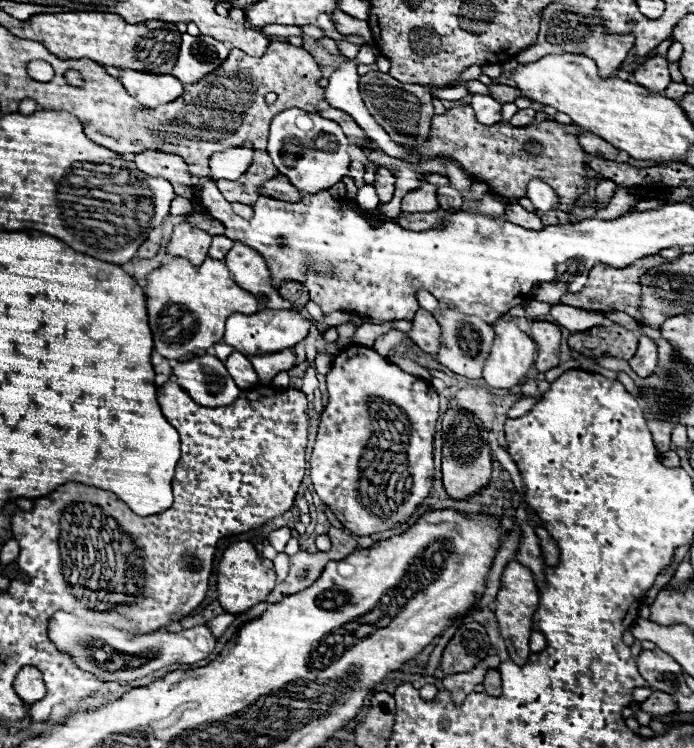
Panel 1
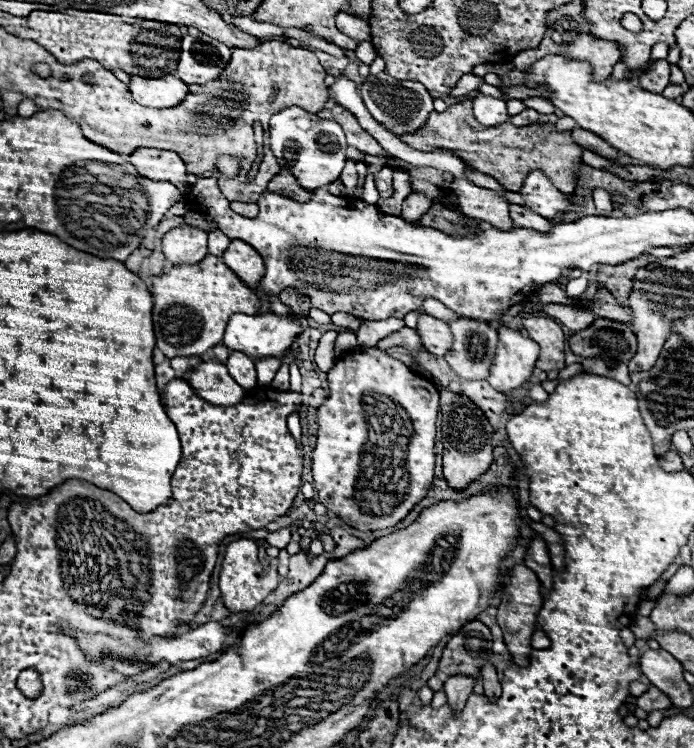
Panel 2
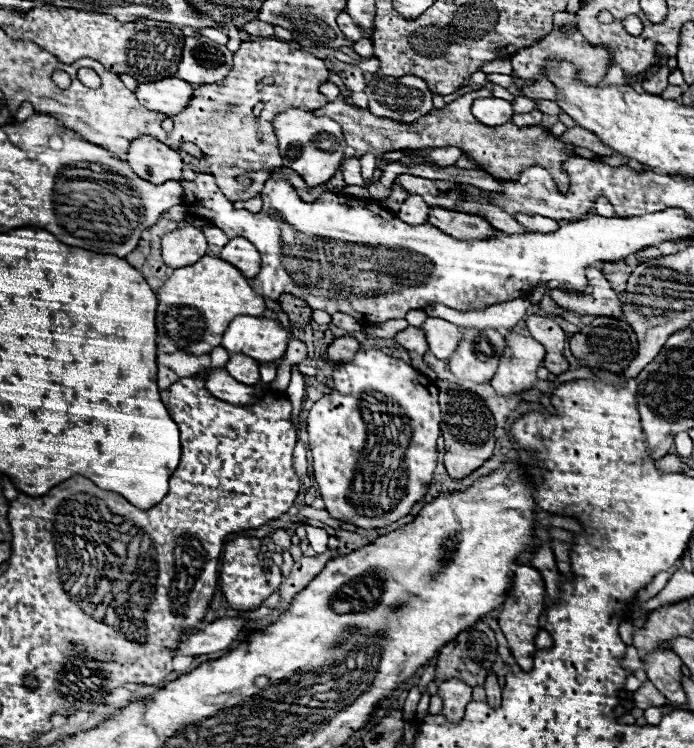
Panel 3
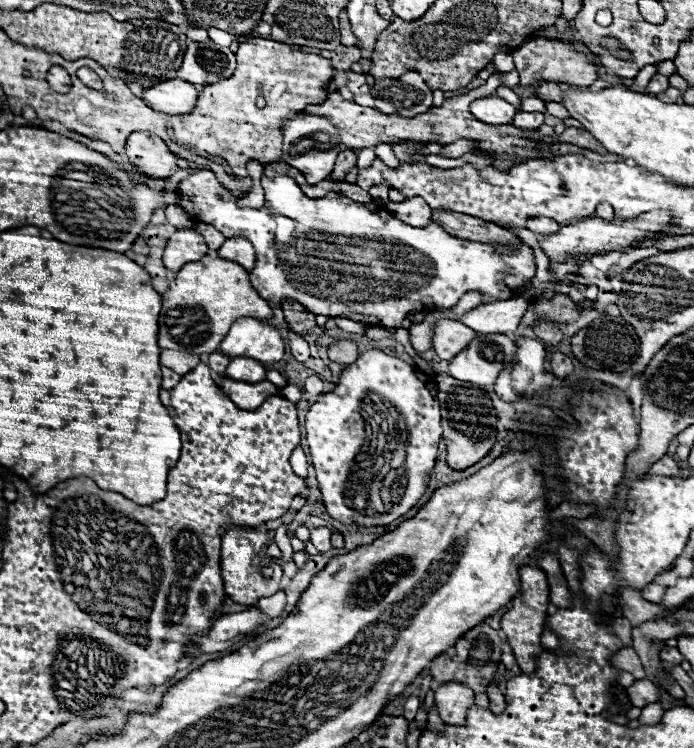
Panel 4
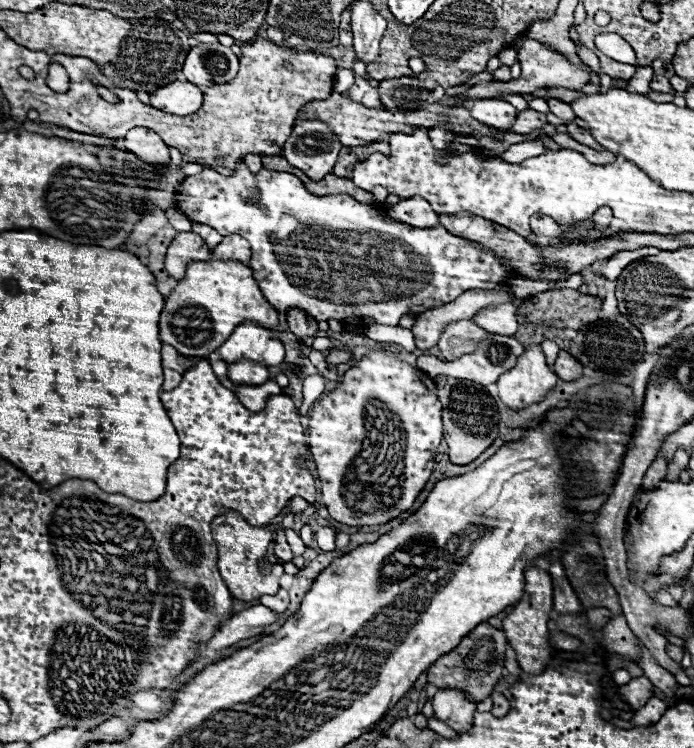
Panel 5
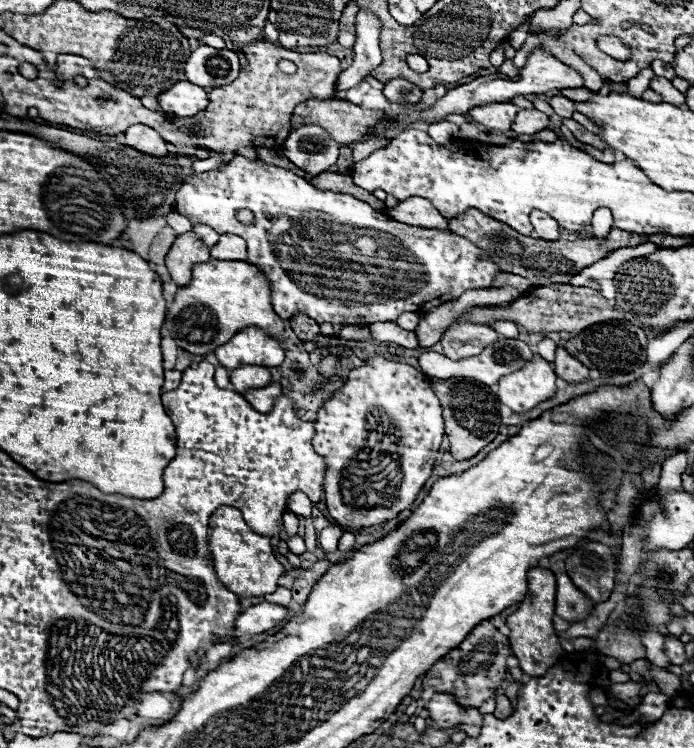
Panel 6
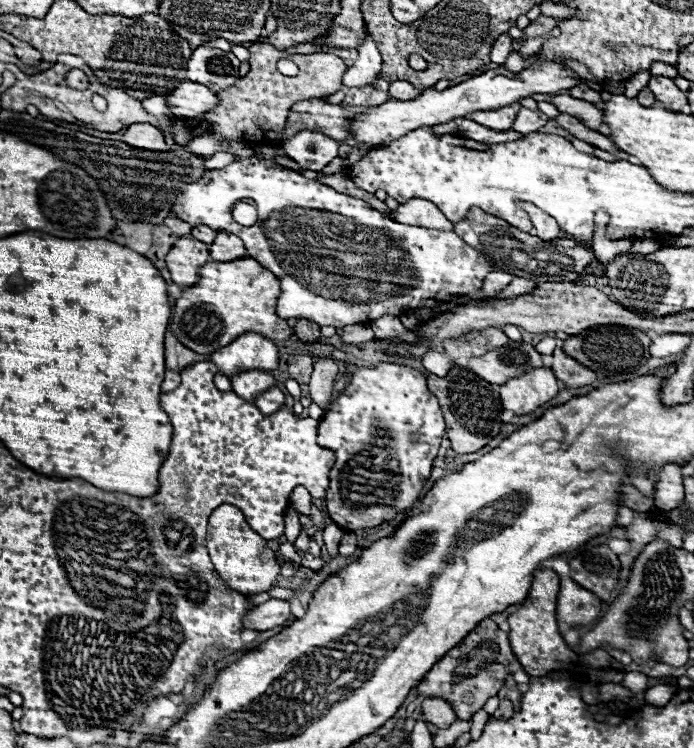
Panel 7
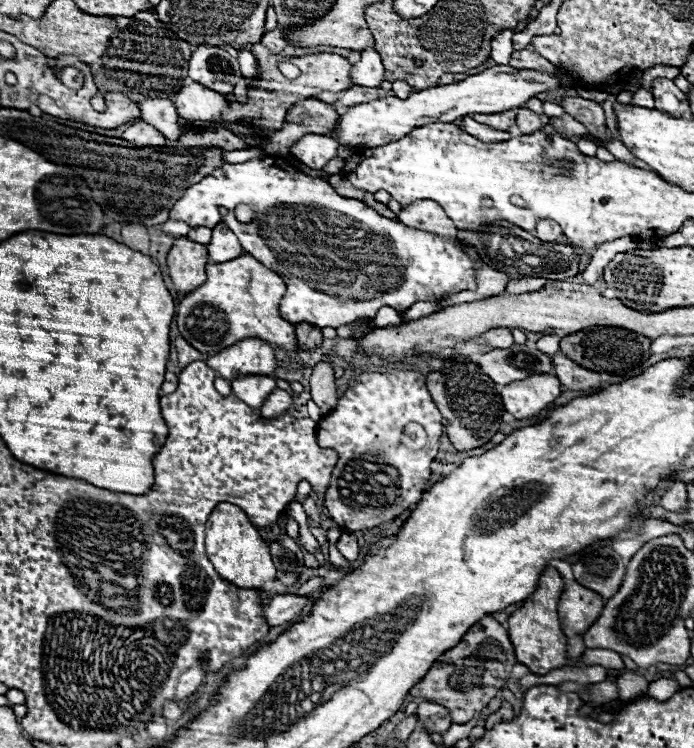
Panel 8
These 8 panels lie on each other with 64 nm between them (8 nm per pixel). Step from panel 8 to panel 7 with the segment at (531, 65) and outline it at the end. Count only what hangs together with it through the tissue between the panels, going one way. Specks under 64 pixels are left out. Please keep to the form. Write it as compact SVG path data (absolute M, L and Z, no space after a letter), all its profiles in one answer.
M512 52L502 66L504 66L506 70L510 70L512 74L518 74L518 72L522 72L524 68L528 68L528 66L530 66L532 62L536 62L536 60L538 60L538 56L530 56L528 60L522 60L518 52Z

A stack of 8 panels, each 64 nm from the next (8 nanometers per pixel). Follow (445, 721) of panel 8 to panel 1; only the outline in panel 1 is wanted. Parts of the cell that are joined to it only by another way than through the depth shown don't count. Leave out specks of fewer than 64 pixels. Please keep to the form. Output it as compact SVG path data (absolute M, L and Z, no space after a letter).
M486 656L472 672L462 672L462 674L456 674L456 676L444 676L442 684L452 694L452 700L456 704L460 704L474 690L476 684L482 684L486 672L490 668L498 668L498 664L500 664L498 656Z

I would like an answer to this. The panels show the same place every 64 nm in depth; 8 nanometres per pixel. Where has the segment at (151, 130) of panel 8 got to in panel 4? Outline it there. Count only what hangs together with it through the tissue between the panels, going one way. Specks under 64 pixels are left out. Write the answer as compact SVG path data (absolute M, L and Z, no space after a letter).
M132 132L126 142L126 156L140 174L154 180L166 180L178 168L176 156L158 136L150 132Z

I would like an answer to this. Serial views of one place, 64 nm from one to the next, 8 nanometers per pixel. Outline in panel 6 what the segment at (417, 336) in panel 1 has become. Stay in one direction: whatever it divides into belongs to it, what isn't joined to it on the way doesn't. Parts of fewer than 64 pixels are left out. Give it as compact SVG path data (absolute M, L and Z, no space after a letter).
M454 324L444 332L440 344L444 348L444 356L460 360L480 354L484 346L494 340L498 340L498 334L484 324Z

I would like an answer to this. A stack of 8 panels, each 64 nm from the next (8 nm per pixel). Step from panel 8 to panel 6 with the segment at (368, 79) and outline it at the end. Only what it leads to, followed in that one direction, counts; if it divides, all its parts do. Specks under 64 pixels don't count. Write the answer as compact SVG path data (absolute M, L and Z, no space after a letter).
M366 8L358 10L356 16L356 44L354 44L354 62L350 68L342 70L338 76L338 90L350 90L362 82L376 66L382 62L380 54L380 28L382 22L376 14Z

